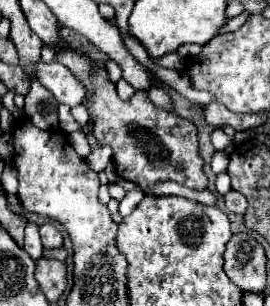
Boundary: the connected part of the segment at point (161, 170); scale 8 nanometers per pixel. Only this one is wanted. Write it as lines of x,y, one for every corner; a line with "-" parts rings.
60,50
56,60
62,66
68,66
68,70
72,70
72,74
84,84
86,98
82,104
90,114
92,134
100,146
112,146
112,162
120,178
130,180
142,188
166,180
174,180
196,190
206,188
208,178
202,172
204,162
198,156
198,136
194,122
154,106
144,90
136,92
130,100
122,100
116,94
116,86
110,82
108,72
104,72
104,64
88,58
88,54
82,50

